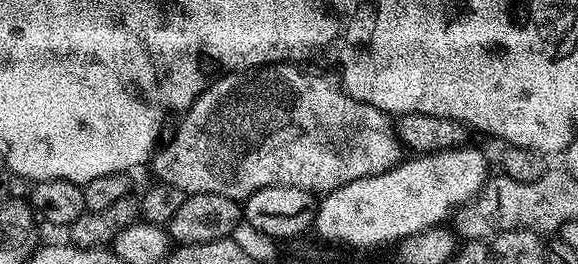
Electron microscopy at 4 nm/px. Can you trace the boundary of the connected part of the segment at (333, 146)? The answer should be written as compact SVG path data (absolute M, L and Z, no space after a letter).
M294 62L280 64L263 64L261 68L247 68L245 72L228 72L219 75L219 80L211 79L201 94L192 102L192 106L181 113L178 125L174 128L174 137L163 143L153 153L154 172L159 181L168 186L180 186L187 194L199 192L200 194L224 194L224 198L232 198L239 202L245 202L256 190L268 186L296 186L300 190L308 190L315 194L325 194L344 186L348 182L356 182L356 178L364 178L372 174L380 174L399 163L400 145L392 129L392 120L385 112L381 112L376 106L368 106L346 93L346 89L333 75L321 76L318 72L305 72L305 67Z

